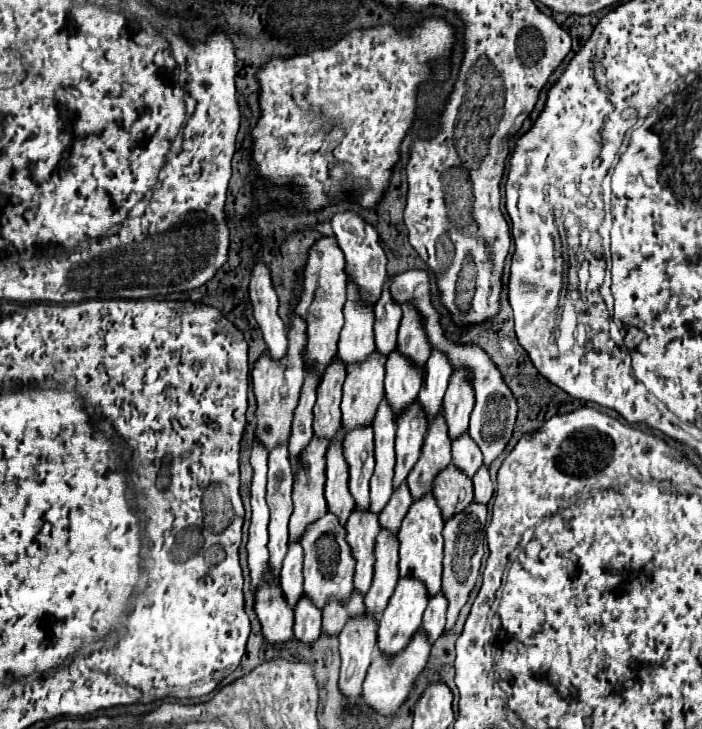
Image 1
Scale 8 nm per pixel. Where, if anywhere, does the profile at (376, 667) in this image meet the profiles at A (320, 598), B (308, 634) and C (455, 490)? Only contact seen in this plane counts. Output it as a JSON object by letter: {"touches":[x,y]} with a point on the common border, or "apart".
{"A":"apart","B":"apart","C":"apart"}

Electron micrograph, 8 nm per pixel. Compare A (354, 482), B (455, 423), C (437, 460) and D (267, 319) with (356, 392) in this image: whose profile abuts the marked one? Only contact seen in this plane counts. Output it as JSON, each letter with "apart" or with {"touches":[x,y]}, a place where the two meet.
{"A":{"touches":[359,428]},"B":"apart","C":"apart","D":"apart"}

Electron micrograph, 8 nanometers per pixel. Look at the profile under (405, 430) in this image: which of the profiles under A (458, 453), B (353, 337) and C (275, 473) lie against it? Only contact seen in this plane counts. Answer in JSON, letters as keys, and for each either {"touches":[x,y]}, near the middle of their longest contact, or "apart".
{"A":"apart","B":"apart","C":"apart"}

